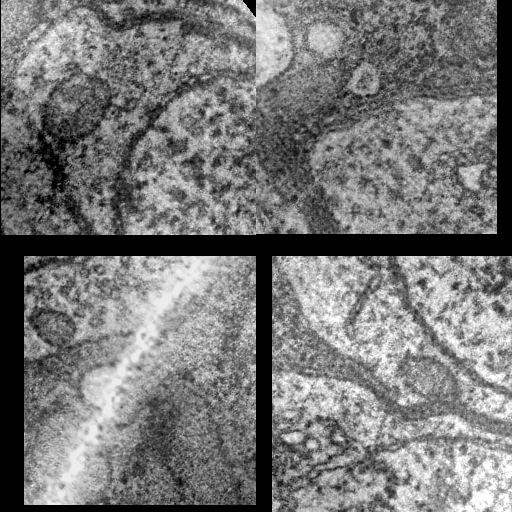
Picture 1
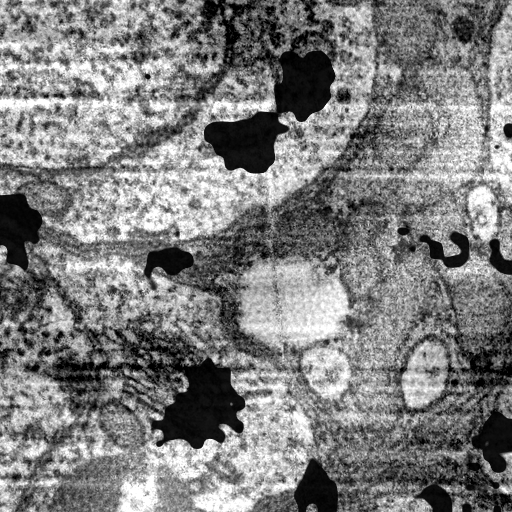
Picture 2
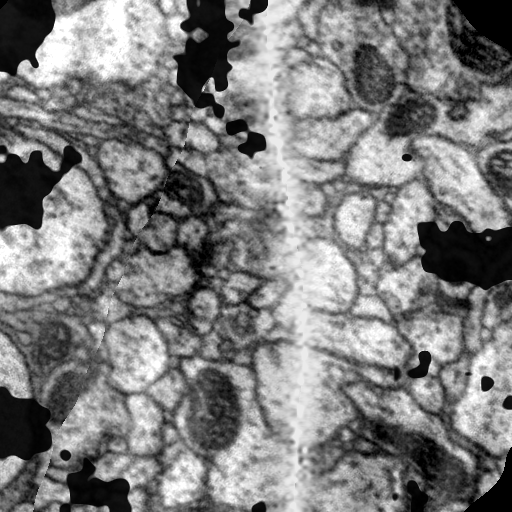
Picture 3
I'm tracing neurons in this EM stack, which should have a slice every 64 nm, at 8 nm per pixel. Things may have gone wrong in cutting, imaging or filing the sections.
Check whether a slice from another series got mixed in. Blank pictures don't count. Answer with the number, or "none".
3

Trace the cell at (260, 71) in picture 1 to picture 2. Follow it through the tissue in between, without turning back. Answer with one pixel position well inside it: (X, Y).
(423, 380)

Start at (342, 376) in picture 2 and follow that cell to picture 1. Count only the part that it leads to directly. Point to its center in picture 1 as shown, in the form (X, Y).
(366, 79)

